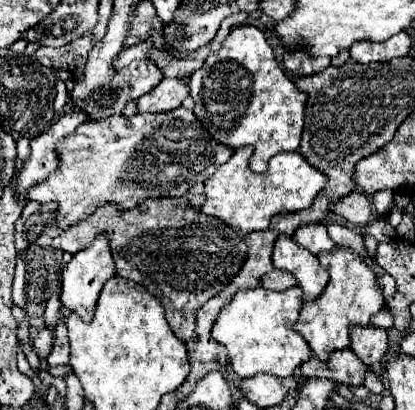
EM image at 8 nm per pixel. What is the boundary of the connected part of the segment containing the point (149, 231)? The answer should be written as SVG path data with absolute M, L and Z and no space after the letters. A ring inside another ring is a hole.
M186 193L182 197L148 199L128 211L118 211L114 203L106 203L90 217L70 225L68 229L60 229L54 223L56 211L34 213L24 223L24 239L28 241L28 231L42 223L34 243L74 255L82 249L82 237L96 237L102 231L110 233L110 247L116 259L118 275L140 283L150 293L162 293L160 299L174 335L182 341L190 341L196 337L196 311L210 297L222 291L226 283L230 283L230 279L242 269L242 261L246 261L248 255L246 237L226 227L226 223L220 219L204 215L200 211L200 203L204 203L204 195L194 193Z

